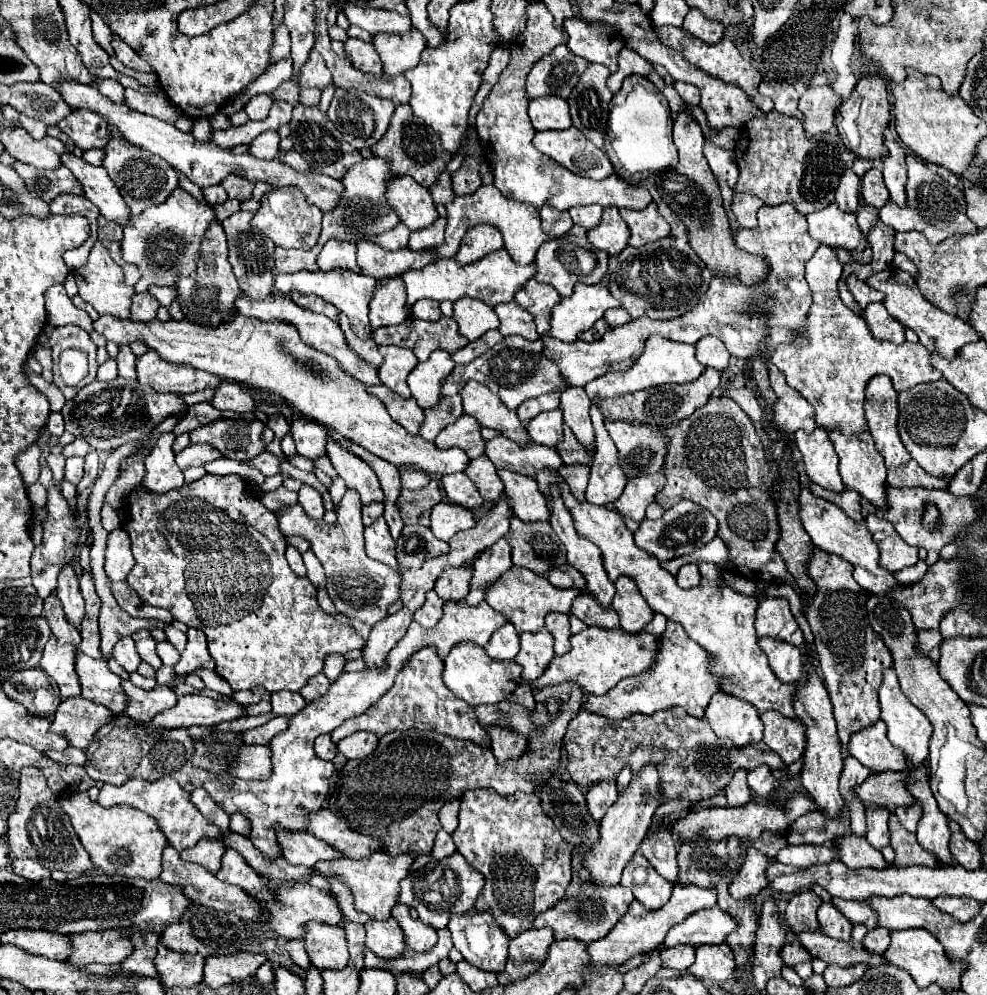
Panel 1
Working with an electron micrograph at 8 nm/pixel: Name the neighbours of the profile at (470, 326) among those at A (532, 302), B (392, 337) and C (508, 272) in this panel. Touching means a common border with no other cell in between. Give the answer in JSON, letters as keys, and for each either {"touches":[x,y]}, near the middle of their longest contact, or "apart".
{"A":"apart","B":{"touches":[459,330]},"C":{"touches":[475,299]}}

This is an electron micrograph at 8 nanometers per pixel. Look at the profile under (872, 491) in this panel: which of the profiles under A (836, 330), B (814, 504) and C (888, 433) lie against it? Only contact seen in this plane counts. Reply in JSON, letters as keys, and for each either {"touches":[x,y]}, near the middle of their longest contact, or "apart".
{"A":{"touches":[846,434]},"B":"apart","C":{"touches":[880,454]}}

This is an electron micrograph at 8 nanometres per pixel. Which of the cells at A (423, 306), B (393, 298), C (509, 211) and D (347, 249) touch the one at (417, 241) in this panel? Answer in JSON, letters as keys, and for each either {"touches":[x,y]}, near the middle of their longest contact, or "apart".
{"A":"apart","B":"apart","C":{"touches":[444,233]},"D":"apart"}

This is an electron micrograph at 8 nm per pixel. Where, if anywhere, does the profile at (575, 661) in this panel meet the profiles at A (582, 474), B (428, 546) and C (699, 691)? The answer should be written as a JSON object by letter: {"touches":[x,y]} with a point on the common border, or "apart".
{"A":"apart","B":"apart","C":{"touches":[629,676]}}

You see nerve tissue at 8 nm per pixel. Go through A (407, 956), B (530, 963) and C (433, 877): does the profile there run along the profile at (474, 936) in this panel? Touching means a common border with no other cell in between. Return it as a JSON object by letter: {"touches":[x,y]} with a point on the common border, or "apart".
{"A":{"touches":[450,936]},"B":{"touches":[507,958]},"C":{"touches":[457,913]}}

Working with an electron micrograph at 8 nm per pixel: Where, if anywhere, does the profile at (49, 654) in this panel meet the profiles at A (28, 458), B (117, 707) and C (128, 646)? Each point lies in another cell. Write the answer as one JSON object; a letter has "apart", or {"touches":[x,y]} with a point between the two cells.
{"A":"apart","B":{"touches":[76,672]},"C":"apart"}

